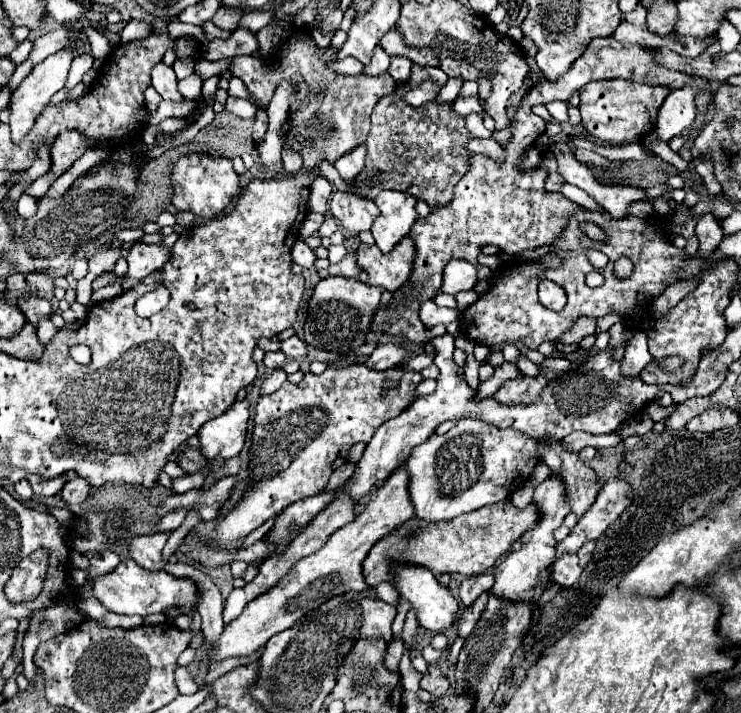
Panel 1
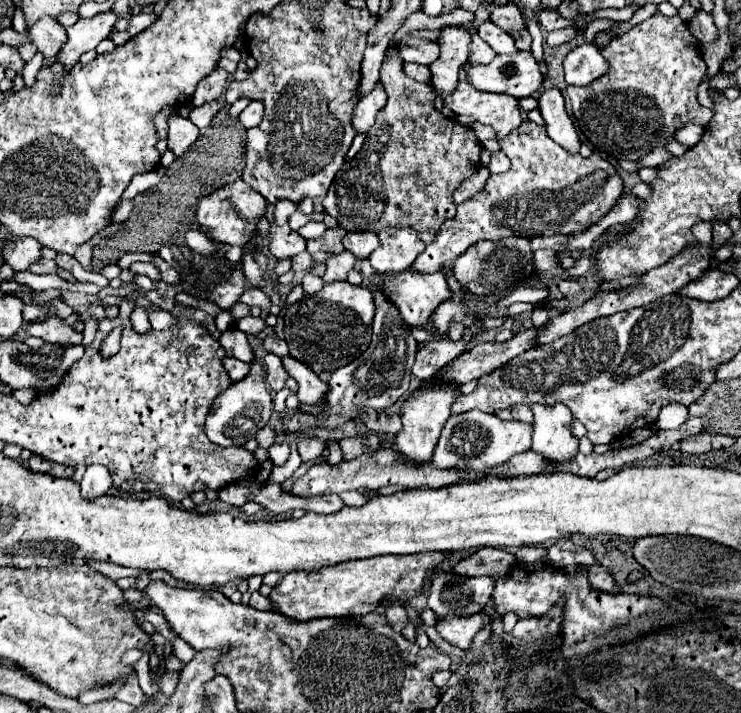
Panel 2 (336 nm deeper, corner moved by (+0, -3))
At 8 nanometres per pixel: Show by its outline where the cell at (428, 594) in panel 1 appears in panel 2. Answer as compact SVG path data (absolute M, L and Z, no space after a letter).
M476 614L476 616L446 616L446 618L438 618L436 622L436 630L438 634L448 640L452 646L460 646L462 650L468 650L468 644L472 644L472 636L476 636L476 632L484 628L484 614Z

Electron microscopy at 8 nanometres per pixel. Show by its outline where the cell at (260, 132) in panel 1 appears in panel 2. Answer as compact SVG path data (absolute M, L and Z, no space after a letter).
M254 100L254 102L250 102L248 108L240 114L240 122L244 124L244 128L258 126L260 120L262 120L262 112L264 112L264 104L260 104L258 100Z

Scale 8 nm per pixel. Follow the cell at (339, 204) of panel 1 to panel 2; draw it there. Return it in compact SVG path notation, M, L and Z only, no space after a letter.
M348 232L344 238L342 238L342 244L346 250L350 250L356 258L366 258L370 256L378 246L380 246L380 240L376 234L372 232Z

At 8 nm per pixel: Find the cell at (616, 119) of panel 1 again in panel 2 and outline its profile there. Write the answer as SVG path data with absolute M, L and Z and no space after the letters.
M656 12L652 18L614 38L600 52L608 62L612 62L608 74L594 80L590 86L568 86L566 92L570 96L572 112L582 134L606 156L612 156L616 160L644 158L658 144L662 144L668 134L674 132L682 122L706 126L712 120L712 110L700 106L696 98L696 88L706 74L706 62L700 56L698 40L690 34L688 24L682 18L668 18Z

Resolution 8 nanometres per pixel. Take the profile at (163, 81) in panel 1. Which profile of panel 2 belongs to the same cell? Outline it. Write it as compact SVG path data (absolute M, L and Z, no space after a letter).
M172 114L168 118L168 150L176 156L182 156L186 148L198 138L198 128L180 114Z

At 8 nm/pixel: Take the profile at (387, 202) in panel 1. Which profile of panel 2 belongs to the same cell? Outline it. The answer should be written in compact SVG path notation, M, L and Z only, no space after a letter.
M384 228L378 238L380 248L370 254L376 272L404 272L426 248L414 228Z

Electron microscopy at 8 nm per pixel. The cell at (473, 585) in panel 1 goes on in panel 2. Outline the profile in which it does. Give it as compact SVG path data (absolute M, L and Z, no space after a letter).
M482 548L476 550L466 560L454 566L454 574L458 576L504 576L508 568L516 564L514 556L502 548Z

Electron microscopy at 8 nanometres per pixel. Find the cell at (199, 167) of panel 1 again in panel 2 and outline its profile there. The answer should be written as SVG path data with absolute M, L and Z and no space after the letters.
M236 180L200 198L196 210L196 222L208 238L232 246L244 246L256 234L256 220L264 214L264 210L266 210L266 200L256 190L248 188L244 180Z

